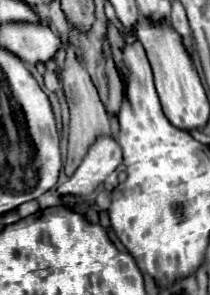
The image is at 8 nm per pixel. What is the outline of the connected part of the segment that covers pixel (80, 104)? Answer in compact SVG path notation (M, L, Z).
M72 46L66 48L66 66L64 66L64 92L70 104L70 142L68 142L68 160L64 166L66 176L72 176L76 168L80 166L82 158L86 156L86 150L92 146L96 136L110 134L110 116L104 106L104 102L98 96L98 90L86 72L82 60L76 56L76 50Z

